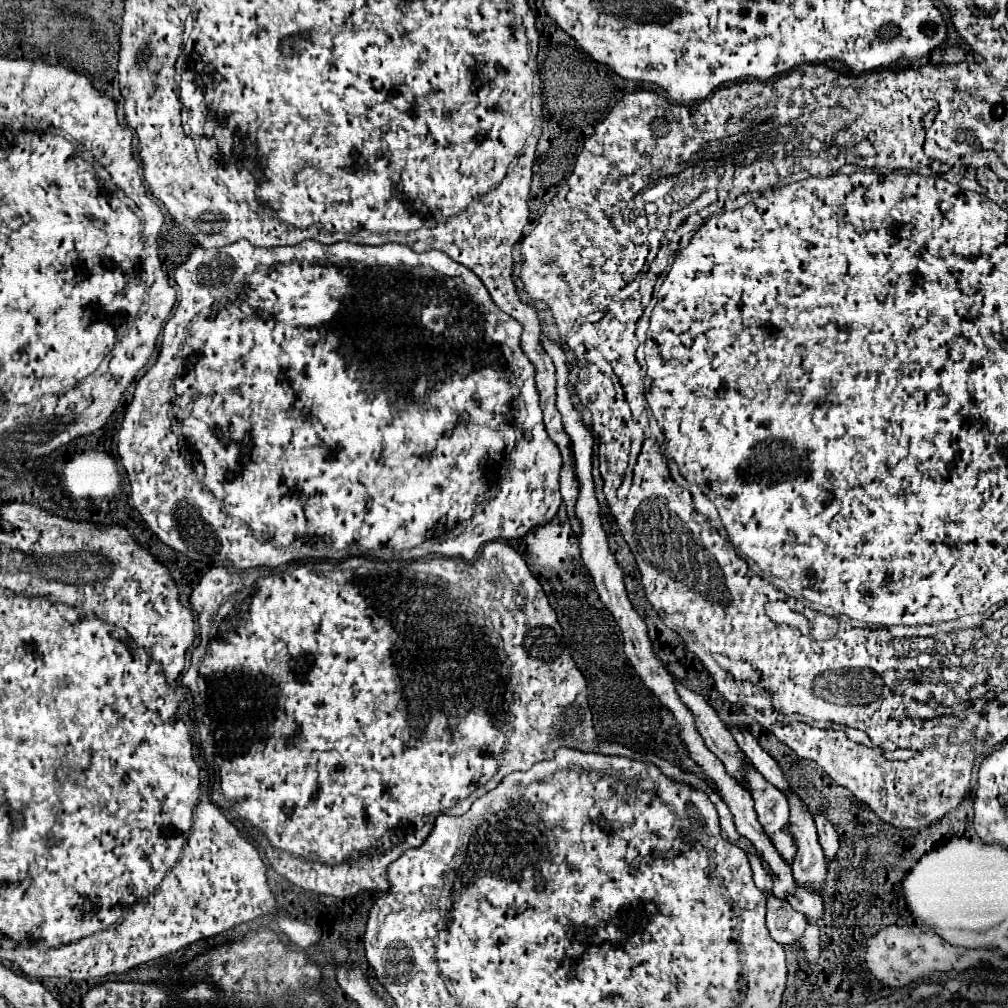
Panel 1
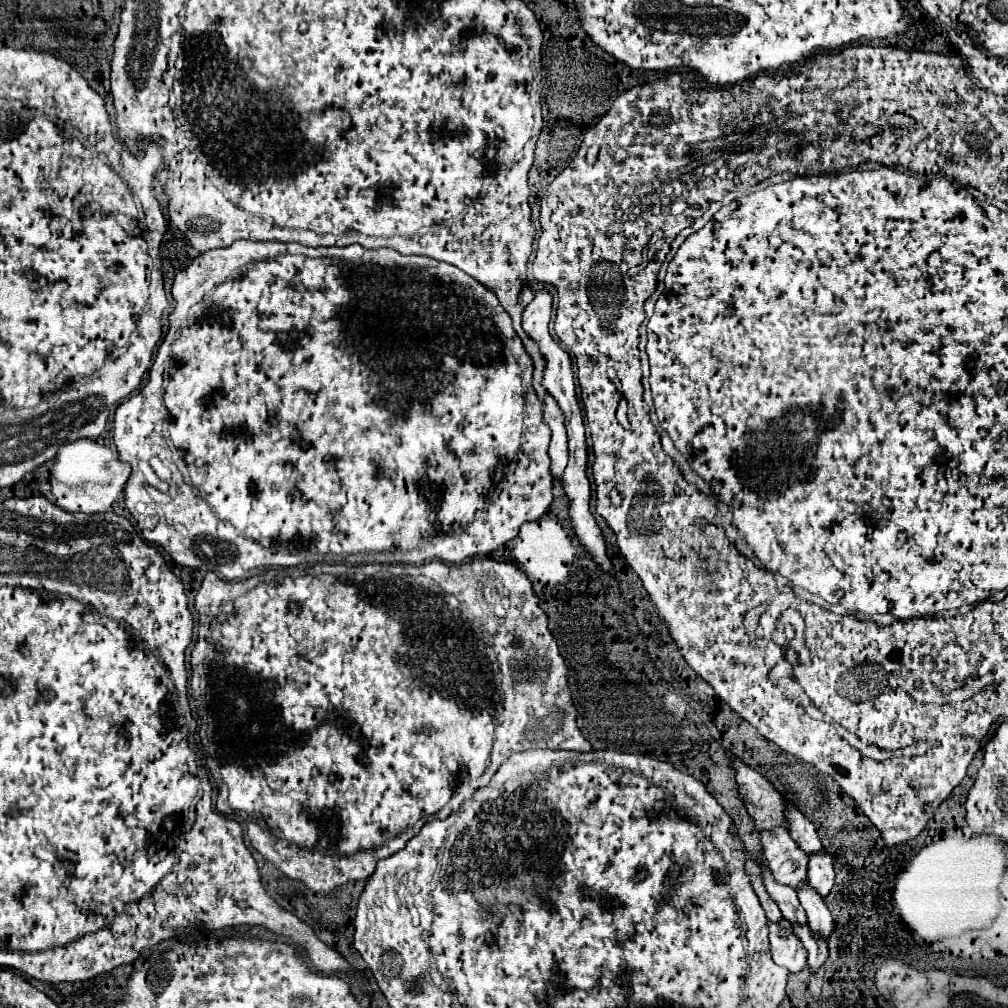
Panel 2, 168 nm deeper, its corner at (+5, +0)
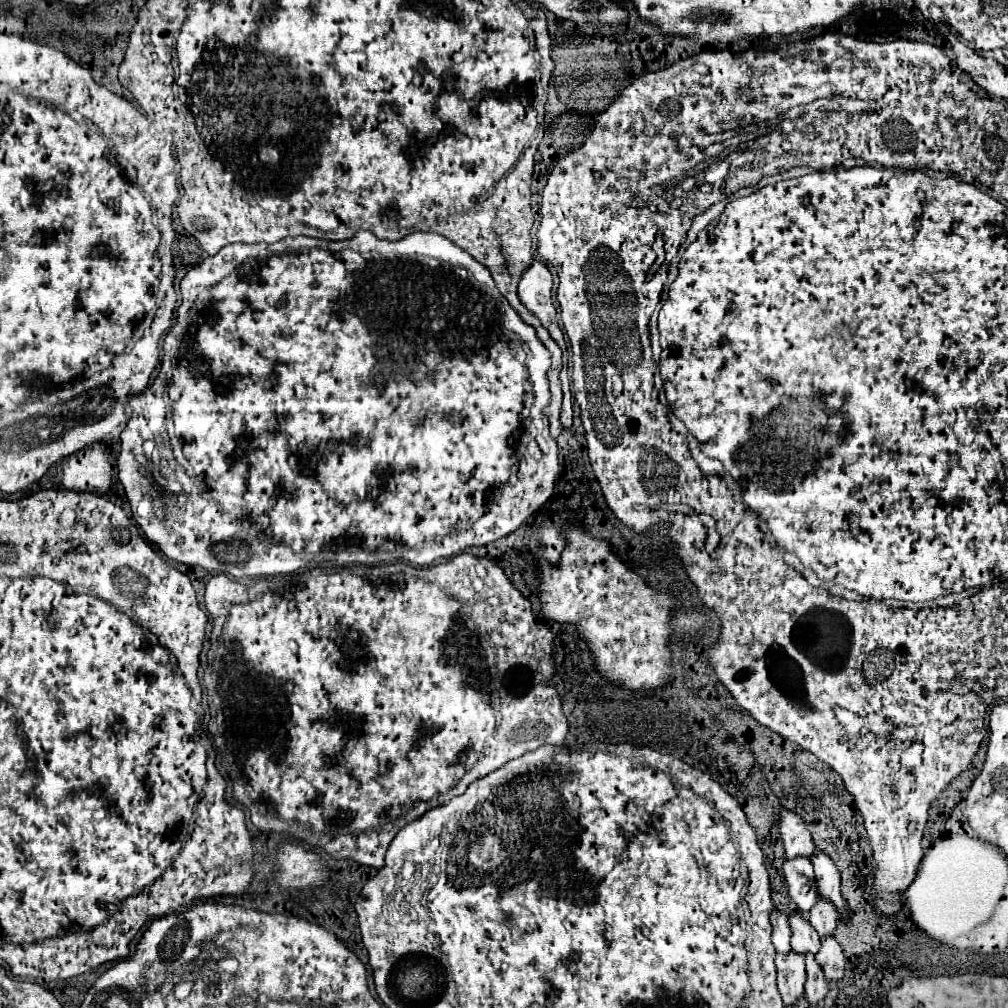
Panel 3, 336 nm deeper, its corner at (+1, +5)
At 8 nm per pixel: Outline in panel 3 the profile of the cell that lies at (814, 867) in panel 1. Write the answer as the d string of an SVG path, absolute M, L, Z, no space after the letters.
M827 934L821 938L821 950L815 954L817 962L821 964L827 980L839 982L843 978L843 968L845 968L845 956L841 952L841 946L837 944L833 934Z

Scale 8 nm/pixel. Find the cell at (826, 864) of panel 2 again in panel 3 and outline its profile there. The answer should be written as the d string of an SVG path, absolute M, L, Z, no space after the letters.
M819 894L815 906L809 910L809 922L815 926L819 936L833 934L833 930L837 926L837 918L839 918L839 912L837 912L835 904Z

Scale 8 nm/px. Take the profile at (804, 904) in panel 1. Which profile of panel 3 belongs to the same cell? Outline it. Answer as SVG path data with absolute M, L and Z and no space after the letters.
M807 954L807 982L805 982L805 994L811 1004L817 1004L827 994L827 980L823 976L823 970L819 962L815 960L815 954Z

